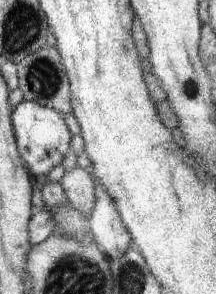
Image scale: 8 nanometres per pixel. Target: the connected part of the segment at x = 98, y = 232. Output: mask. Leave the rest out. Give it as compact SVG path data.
M96 178L93 181L96 201L94 210L90 214L89 232L100 252L114 261L126 254L132 238L122 222L122 216L116 208L116 202L108 196L104 186Z

